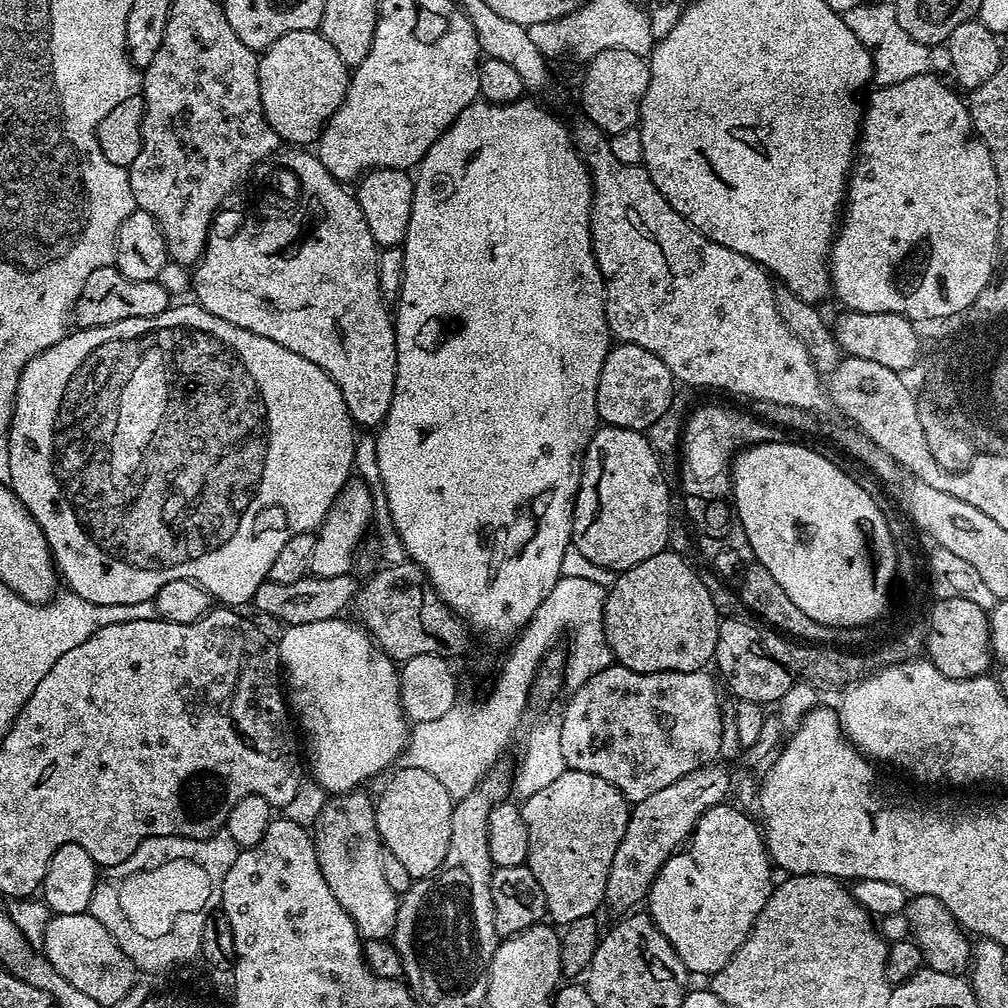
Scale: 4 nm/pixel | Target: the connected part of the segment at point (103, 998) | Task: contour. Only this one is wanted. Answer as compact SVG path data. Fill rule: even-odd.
M91 912L82 914L52 914L49 915L44 927L42 941L44 957L82 994L90 994L94 1002L101 1006L113 1006L127 994L134 982L138 969L124 951L116 944L116 939L94 918Z

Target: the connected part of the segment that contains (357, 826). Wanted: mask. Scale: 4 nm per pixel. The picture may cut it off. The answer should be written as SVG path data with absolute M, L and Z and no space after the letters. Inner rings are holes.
M364 790L329 795L316 819L314 839L322 878L326 878L326 886L330 886L330 894L334 894L334 898L338 898L338 906L342 906L342 910L346 910L346 914L350 914L361 941L387 941L396 925L400 901L398 894L394 890L390 890L389 883L382 874L382 841L376 829L376 809L373 797L371 795L368 797Z

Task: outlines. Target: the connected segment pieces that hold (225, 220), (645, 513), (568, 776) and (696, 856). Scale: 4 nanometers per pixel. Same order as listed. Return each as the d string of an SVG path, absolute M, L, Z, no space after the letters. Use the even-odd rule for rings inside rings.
M300 146L289 147L286 150L286 162L290 164L290 168L294 168L298 172L298 176L302 178L304 188L308 192L306 202L304 202L304 206L308 206L308 208L304 208L306 216L250 216L250 218L245 216L244 220L243 214L236 208L230 209L229 212L227 210L217 212L216 219L212 222L212 229L208 231L208 241L204 246L204 253L194 265L196 273L192 276L192 288L196 291L195 303L210 314L222 318L222 322L230 322L234 326L250 330L262 338L270 338L270 342L278 342L278 346L286 346L286 350L294 350L294 354L302 354L302 358L314 362L314 366L318 366L338 386L348 407L348 413L352 415L353 425L359 426L361 429L363 429L362 427L372 428L371 430L379 429L390 410L390 398L394 398L398 354L396 353L394 320L390 315L389 305L380 292L378 282L377 242L370 234L370 226L366 226L366 218L362 214L360 203L356 201L355 195L349 189L347 192L344 189L347 187L332 177L330 170L326 170L326 166L322 166L315 151L305 150Z
M597 427L580 467L580 485L576 491L576 502L572 505L571 547L582 550L590 562L598 562L598 566L606 566L617 574L630 566L638 566L638 562L646 562L646 558L654 558L654 554L669 547L668 531L672 528L672 516L668 511L672 504L668 501L668 492L670 485L662 478L662 470L658 470L658 458L654 458L654 450L650 450L650 442L644 432Z
M565 770L550 786L538 790L528 800L523 801L524 821L530 834L528 868L538 878L542 894L546 894L547 915L557 925L563 926L578 918L596 916L605 903L607 875L622 836L626 832L630 804L622 793L610 782L594 774Z
M723 802L706 810L698 818L686 846L681 847L658 870L652 888L646 899L647 915L658 926L658 930L674 946L678 958L686 965L689 973L701 972L704 978L722 970L730 958L746 942L762 906L766 906L768 895L772 893L773 865L768 858L768 850L764 846L764 838L757 821L747 816L743 807L732 802Z

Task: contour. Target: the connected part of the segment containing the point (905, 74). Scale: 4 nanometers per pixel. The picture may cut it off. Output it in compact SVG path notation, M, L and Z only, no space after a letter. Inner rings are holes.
M893 3L864 6L857 4L843 13L843 18L871 54L875 85L897 84L906 78L923 76L931 69L929 45L910 38L906 30L899 25L897 10Z

